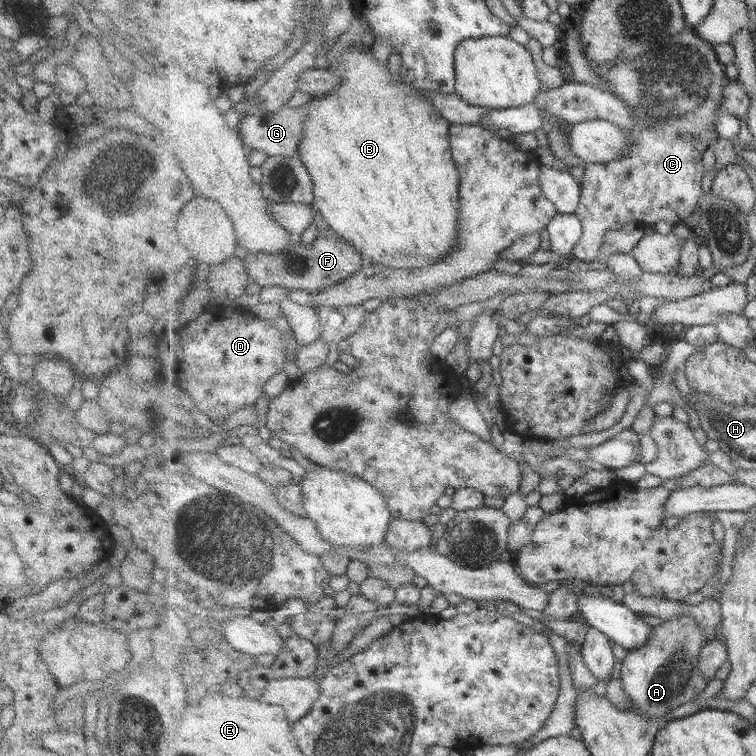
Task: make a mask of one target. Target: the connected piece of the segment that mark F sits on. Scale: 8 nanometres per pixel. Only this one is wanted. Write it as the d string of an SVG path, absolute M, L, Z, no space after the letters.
M334 232L318 234L312 245L306 246L299 236L290 238L290 249L280 253L256 253L247 250L243 259L250 280L262 286L283 287L286 290L305 290L310 294L334 287L348 276L359 272L366 258L351 243Z

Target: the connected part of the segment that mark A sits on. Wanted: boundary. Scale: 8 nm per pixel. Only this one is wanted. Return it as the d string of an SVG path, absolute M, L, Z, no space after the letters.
M683 615L657 625L652 632L652 637L642 647L628 651L623 659L624 666L620 679L623 681L627 694L633 700L633 710L637 710L646 717L660 719L675 708L697 698L712 682L711 679L706 679L700 671L700 656L708 641L697 619Z

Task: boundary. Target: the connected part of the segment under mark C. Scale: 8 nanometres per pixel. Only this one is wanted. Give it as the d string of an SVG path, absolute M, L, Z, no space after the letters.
M685 30L668 38L661 46L628 61L621 59L603 66L589 58L587 62L600 80L607 83L613 94L623 100L627 107L631 107L638 122L638 127L627 130L630 131L632 145L622 157L606 163L585 164L581 181L581 204L575 211L583 225L583 236L575 245L574 258L592 266L598 263L607 232L619 230L619 227L630 222L636 223L641 229L647 225L656 226L662 220L681 226L693 216L699 199L708 188L703 156L707 148L711 148L715 140L720 138L716 123L719 107L723 103L723 91L729 79L712 44L697 36L693 30Z

